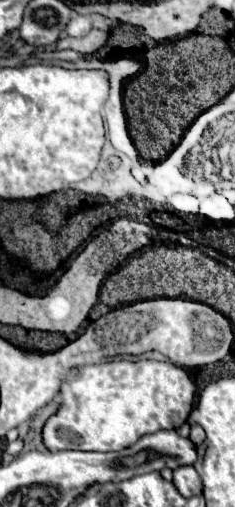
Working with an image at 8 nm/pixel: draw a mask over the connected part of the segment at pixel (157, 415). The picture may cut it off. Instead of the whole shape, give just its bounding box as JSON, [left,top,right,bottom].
[43,361,195,451]

